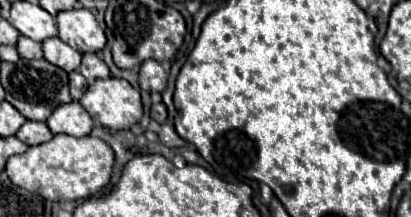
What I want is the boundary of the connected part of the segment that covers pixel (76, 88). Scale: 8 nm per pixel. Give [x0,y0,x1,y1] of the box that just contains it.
[70,72,88,100]

